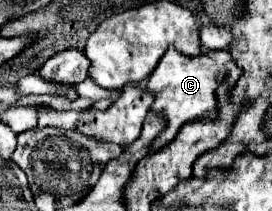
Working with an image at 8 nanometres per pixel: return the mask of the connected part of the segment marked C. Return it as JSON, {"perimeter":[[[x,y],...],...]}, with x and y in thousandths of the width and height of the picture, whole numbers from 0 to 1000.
{"perimeter":[[[629,218],[629,237],[614,237],[599,256],[599,275],[585,284],[570,341],[540,370],[540,398],[533,398],[533,417],[570,455],[555,531],[563,540],[599,540],[607,569],[614,569],[599,626],[555,682],[555,720],[585,720],[599,692],[614,692],[684,578],[750,564],[779,569],[798,555],[794,427],[798,408],[827,379],[827,360],[842,360],[857,398],[886,360],[886,332],[871,322],[871,303],[842,265],[842,246],[798,237],[798,246],[732,256],[732,265],[710,275],[710,265],[658,256]]]}

